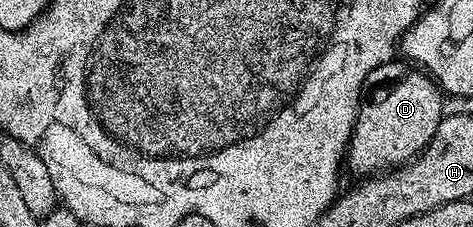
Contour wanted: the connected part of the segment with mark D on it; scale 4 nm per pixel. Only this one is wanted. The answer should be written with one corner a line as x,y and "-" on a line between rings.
401,58
371,70
361,87
361,105
347,149
347,168
357,178
384,174
415,159
429,145
443,115
443,93
428,72

